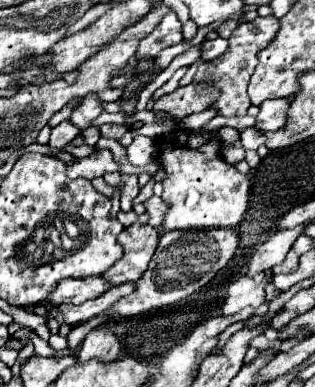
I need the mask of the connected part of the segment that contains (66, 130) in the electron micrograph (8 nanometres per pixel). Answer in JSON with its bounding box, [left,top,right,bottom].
[49,122,78,148]

